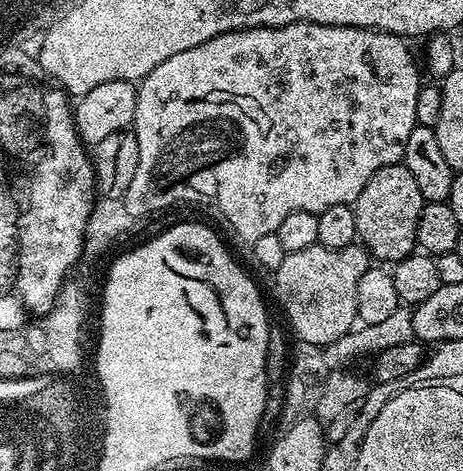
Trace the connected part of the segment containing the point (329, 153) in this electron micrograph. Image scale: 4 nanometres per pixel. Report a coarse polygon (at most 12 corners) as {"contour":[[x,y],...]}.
{"contour":[[221,33],[137,87],[137,217],[247,245],[417,125],[408,40]]}

